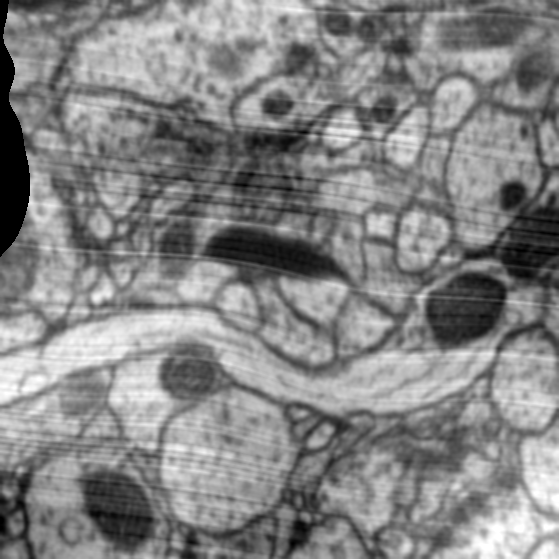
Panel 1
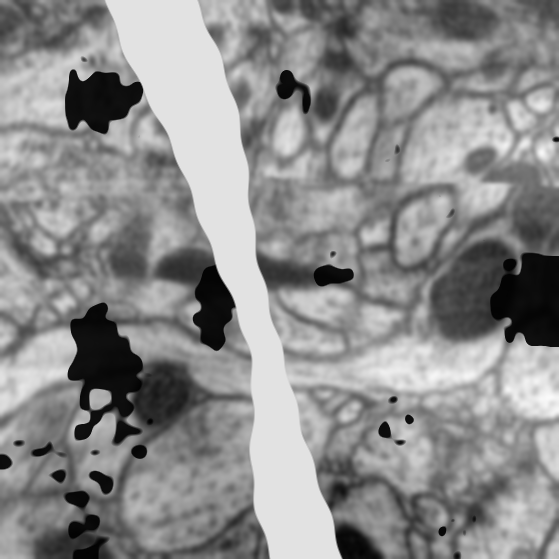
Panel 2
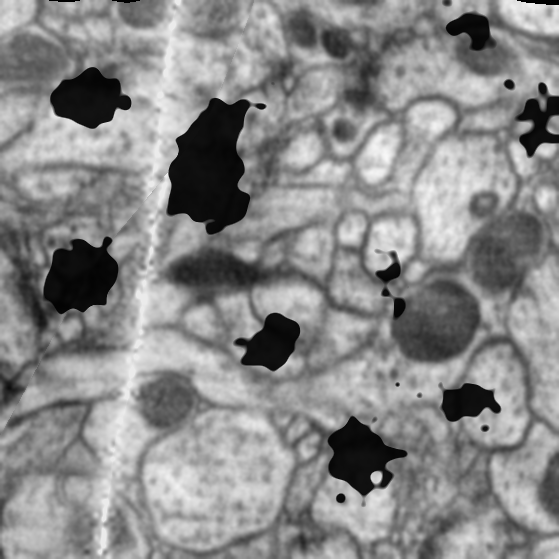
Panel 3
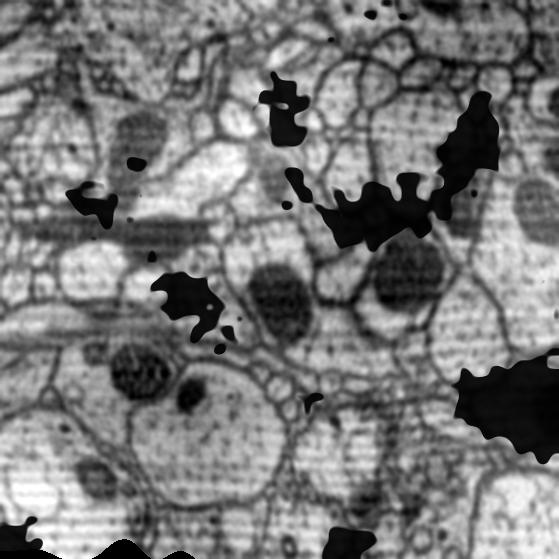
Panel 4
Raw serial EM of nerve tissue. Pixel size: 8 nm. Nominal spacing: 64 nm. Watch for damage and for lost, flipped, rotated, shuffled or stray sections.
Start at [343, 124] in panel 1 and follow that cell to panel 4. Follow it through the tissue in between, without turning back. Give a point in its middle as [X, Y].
[237, 121]

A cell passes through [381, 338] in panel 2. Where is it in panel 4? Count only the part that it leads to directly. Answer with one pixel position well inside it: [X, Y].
[344, 281]

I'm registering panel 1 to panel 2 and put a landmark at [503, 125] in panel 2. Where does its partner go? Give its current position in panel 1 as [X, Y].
[532, 156]

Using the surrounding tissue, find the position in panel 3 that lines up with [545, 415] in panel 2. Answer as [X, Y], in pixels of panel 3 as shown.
[504, 440]

